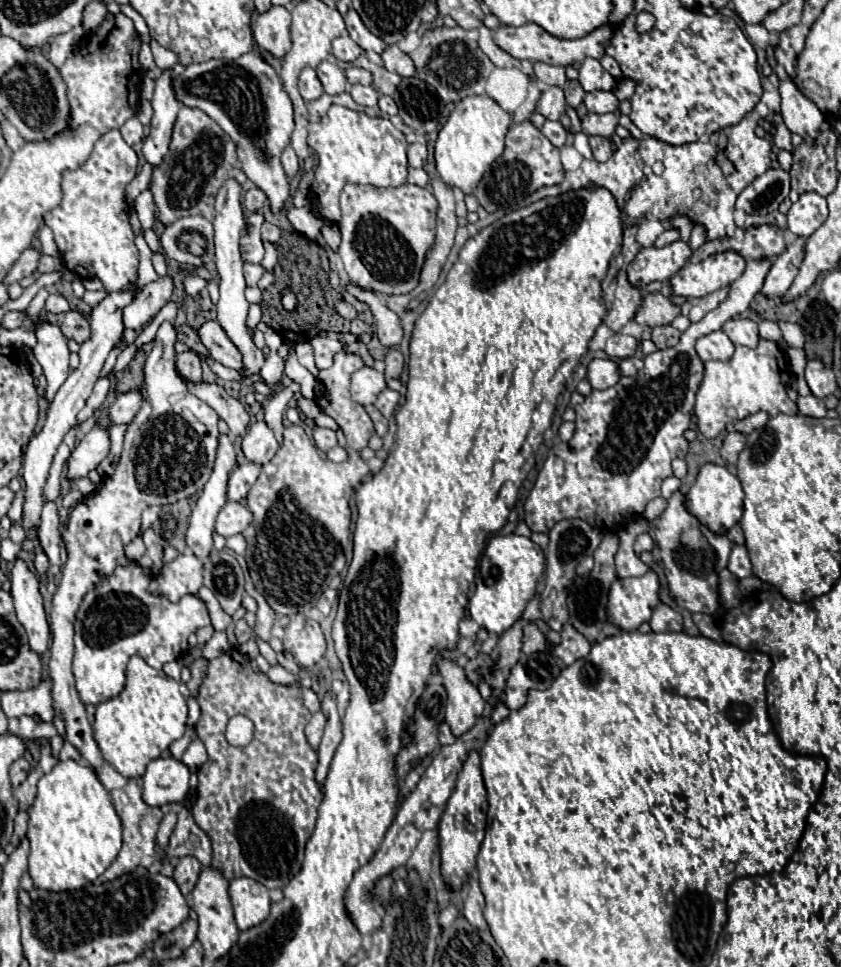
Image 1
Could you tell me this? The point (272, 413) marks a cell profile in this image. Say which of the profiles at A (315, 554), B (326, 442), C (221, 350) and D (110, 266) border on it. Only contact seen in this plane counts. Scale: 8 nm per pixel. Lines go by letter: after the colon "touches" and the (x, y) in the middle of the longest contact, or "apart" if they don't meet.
A: touches (282, 434)
B: apart
C: apart
D: apart

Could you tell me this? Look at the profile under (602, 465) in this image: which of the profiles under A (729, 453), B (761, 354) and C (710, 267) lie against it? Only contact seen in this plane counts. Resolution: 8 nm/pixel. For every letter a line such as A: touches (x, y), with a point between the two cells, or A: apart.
A: apart
B: touches (698, 387)
C: touches (740, 275)

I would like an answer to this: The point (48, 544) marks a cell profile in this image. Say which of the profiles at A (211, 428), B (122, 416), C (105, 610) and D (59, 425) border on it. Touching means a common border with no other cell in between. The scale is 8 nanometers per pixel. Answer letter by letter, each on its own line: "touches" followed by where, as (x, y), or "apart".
A: touches (61, 538)
B: apart
C: apart
D: touches (38, 527)

